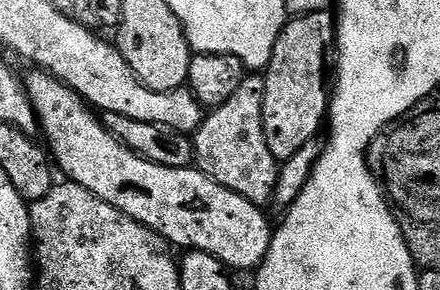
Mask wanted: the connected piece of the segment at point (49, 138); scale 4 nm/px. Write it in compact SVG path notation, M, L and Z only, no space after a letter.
M32 69L29 72L28 79L26 75L23 84L28 90L28 99L32 103L36 122L42 135L44 131L43 142L55 166L59 170L61 167L68 174L65 176L71 182L82 185L87 191L94 193L94 197L114 205L122 213L126 213L134 221L141 223L143 227L158 232L173 248L205 251L218 261L222 261L224 266L233 272L249 271L252 273L259 268L272 244L274 227L273 224L268 224L267 217L260 212L263 210L257 204L246 201L246 197L218 185L218 181L206 177L191 166L168 167L151 163L149 159L144 159L141 155L135 155L130 148L118 142L106 130L101 116L85 103L81 95L74 89L70 89L67 83L60 82L46 71Z

